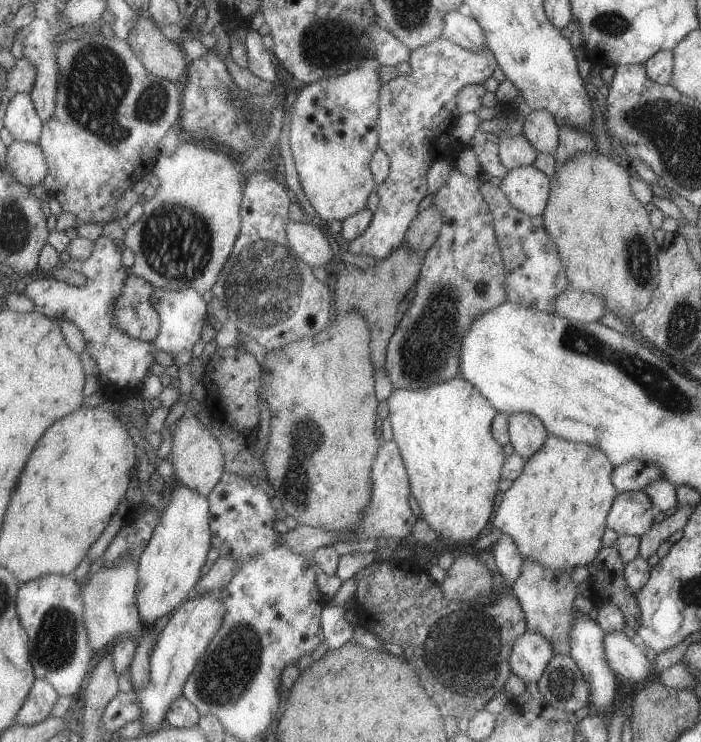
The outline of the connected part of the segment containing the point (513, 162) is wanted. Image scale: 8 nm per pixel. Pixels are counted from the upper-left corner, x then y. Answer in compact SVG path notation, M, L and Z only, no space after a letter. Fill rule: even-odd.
M502 132L498 138L499 157L508 170L530 166L537 159L537 150L524 135L510 136Z

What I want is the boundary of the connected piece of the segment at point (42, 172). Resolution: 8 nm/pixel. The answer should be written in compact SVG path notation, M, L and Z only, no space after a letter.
M12 141L7 147L6 160L14 180L20 184L33 187L46 183L49 168L39 144Z

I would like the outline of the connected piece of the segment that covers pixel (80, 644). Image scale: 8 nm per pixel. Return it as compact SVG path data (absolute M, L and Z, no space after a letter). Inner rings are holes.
M49 574L37 579L22 583L17 592L17 613L20 624L24 627L29 638L32 669L36 679L47 680L59 695L79 696L83 691L84 678L90 674L93 650L87 635L87 626L84 620L84 601L81 595L80 581L72 575Z

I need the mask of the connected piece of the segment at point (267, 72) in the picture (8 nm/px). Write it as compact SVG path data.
M248 27L245 47L248 55L247 68L249 68L250 72L254 76L258 76L258 78L277 86L278 76L276 76L274 60L272 60L270 52L264 47L262 36L258 33L258 30Z

